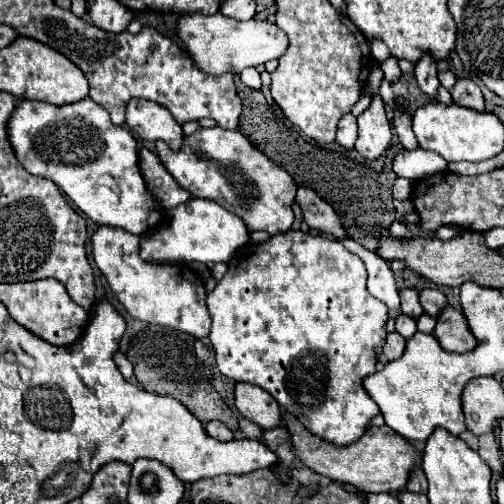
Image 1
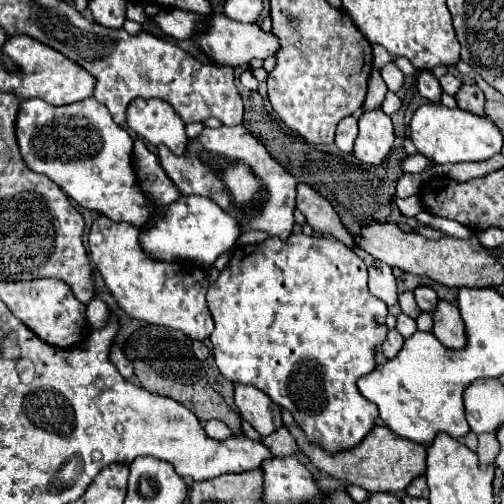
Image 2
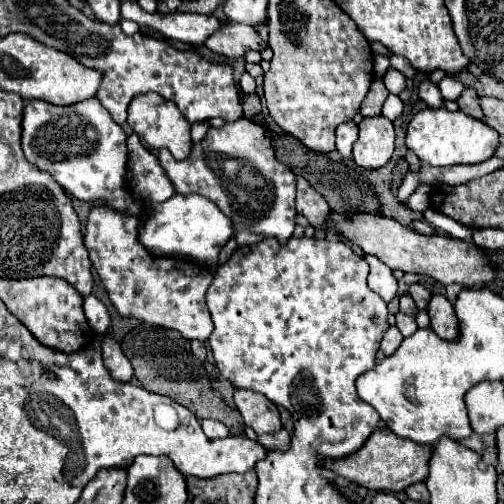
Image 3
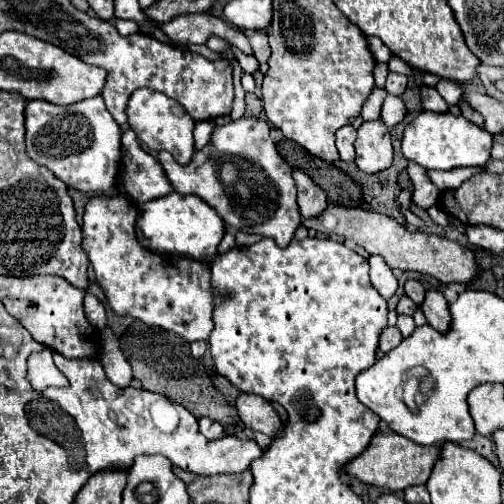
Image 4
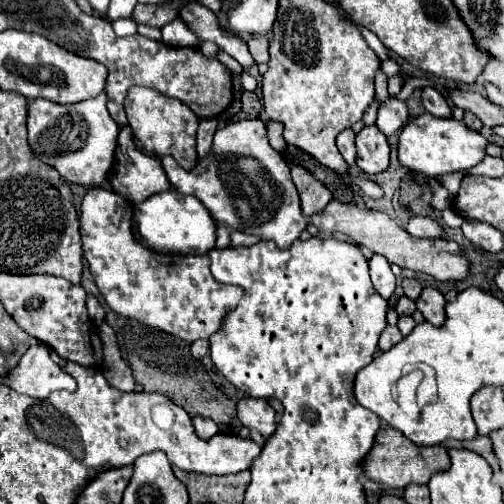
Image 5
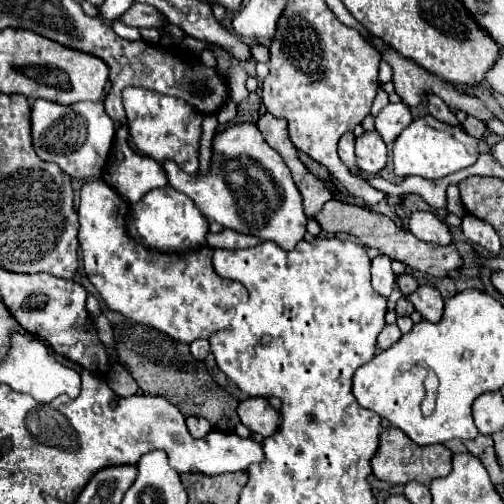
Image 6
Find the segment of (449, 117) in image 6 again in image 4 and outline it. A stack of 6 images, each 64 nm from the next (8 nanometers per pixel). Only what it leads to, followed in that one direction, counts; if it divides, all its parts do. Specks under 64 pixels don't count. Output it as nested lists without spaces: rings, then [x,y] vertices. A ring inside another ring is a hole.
[[[422,86],[422,108],[438,114],[448,112],[448,104],[444,102],[444,98],[438,94],[436,88],[430,88],[430,86]]]

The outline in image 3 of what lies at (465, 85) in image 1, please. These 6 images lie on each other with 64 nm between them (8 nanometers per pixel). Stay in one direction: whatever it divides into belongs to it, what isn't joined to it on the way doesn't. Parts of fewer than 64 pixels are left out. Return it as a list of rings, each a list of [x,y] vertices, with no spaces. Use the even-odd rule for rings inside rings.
[[[464,90],[462,96],[458,98],[458,106],[460,106],[460,110],[464,114],[468,114],[468,116],[472,116],[476,120],[484,118],[484,114],[482,114],[482,110],[478,106],[478,94],[474,90]]]

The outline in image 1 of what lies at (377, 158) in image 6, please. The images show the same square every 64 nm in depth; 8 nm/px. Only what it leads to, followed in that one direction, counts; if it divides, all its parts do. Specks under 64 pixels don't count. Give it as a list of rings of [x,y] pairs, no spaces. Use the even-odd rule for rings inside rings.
[[[374,96],[370,108],[358,116],[356,150],[362,158],[376,160],[388,150],[390,142],[392,142],[392,128],[390,120],[386,118],[384,102],[380,100],[380,96]]]

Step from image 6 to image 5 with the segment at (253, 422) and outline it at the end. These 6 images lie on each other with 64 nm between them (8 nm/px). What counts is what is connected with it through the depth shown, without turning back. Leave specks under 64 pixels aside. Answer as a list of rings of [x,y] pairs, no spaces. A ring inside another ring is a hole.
[[[250,396],[242,398],[238,402],[238,418],[246,428],[258,430],[264,438],[274,434],[278,426],[276,412],[264,398],[250,398]]]

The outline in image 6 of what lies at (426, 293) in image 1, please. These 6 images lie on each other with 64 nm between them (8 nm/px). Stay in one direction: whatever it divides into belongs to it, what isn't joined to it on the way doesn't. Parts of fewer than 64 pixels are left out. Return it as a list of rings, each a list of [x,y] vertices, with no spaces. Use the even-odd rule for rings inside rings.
[[[398,274],[398,276],[396,276],[396,284],[398,284],[398,288],[400,288],[400,292],[402,292],[404,296],[412,294],[412,292],[418,288],[418,282],[416,282],[410,274]]]

